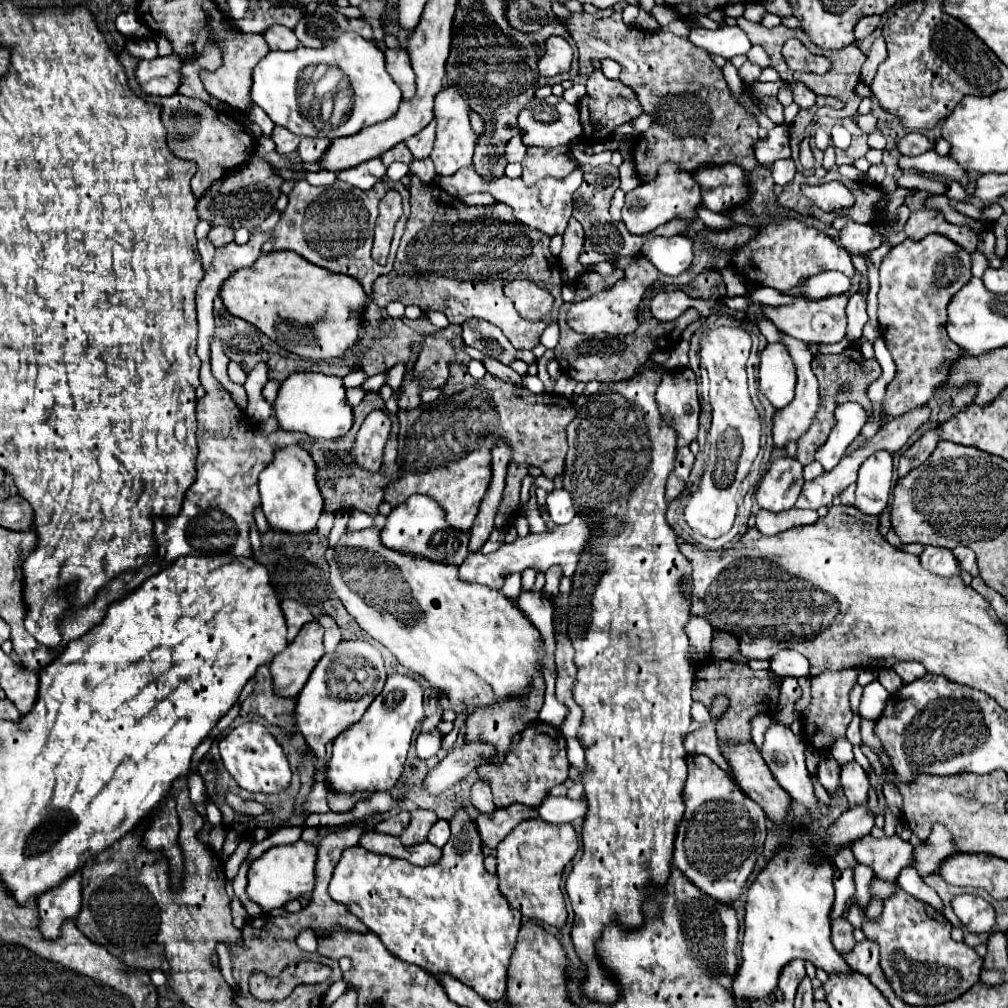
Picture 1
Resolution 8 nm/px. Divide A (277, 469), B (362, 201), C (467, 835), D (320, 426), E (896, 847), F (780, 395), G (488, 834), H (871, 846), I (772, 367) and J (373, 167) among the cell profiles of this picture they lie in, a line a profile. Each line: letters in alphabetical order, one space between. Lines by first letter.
A
B
C
D
E H
F I
G
J

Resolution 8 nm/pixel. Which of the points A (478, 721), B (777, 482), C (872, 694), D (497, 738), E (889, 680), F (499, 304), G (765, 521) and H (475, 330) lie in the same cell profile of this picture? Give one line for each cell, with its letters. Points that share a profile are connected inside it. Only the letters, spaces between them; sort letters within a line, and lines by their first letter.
A D
B
C
E
F
G
H

